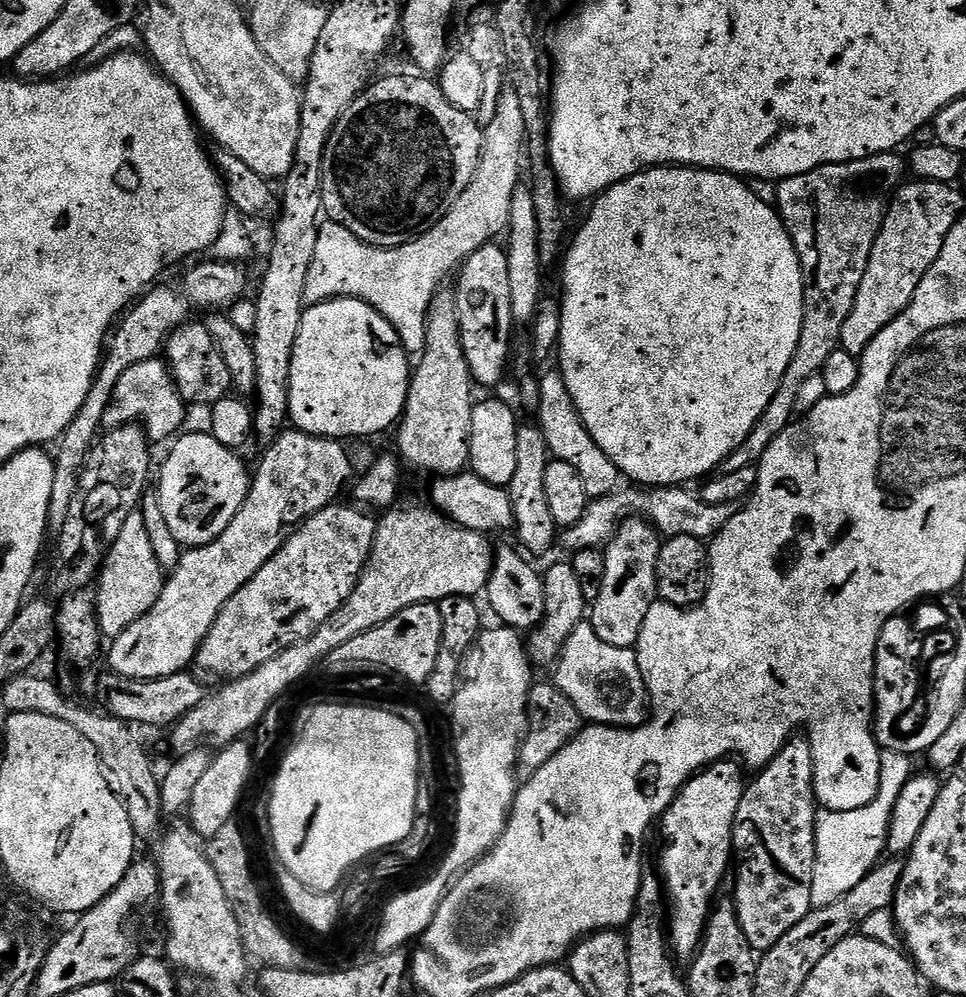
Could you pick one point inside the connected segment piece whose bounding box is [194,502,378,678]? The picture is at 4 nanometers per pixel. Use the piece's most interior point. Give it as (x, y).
(315, 571)

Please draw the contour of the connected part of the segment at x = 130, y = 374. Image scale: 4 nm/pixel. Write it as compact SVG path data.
M157 358L138 362L138 366L130 366L130 370L126 370L122 378L118 378L118 386L114 386L110 406L106 406L103 427L111 430L121 428L123 424L139 422L148 433L149 441L171 441L183 429L185 411L186 401L180 396L167 363Z

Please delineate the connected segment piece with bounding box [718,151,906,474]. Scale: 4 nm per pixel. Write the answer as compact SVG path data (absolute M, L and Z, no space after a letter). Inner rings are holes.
M899 151L883 152L861 160L818 166L806 174L791 176L776 184L775 207L792 235L804 275L802 334L794 358L790 358L790 366L786 366L786 374L782 374L778 394L770 398L770 406L766 406L754 430L750 430L746 442L720 463L719 474L734 474L737 470L759 465L770 442L774 442L774 438L778 438L797 415L796 403L804 387L819 377L826 366L826 358L840 347L842 326L846 318L850 318L850 310L854 310L854 298L858 298L862 274L866 274L874 242L888 213L890 194L906 180L906 160L900 155Z

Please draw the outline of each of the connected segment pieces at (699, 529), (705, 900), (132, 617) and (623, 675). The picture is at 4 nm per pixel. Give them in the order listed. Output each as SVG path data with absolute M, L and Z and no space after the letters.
M628 486L617 490L610 496L603 496L589 503L586 514L578 518L574 526L563 529L562 544L568 547L569 553L581 552L587 548L600 548L607 545L620 527L623 520L629 516L643 516L656 526L656 531L665 537L693 536L705 542L711 541L734 518L738 510L734 504L707 504L699 495L696 496L684 486L670 488L647 488L644 486Z
M735 759L716 761L684 783L662 817L664 845L660 848L659 871L666 889L666 904L670 909L666 916L666 935L671 951L681 961L691 961L700 951L704 931L708 929L708 917L712 915L717 899L716 891L724 875L727 872L729 875L734 860L732 823L746 787L743 771L745 769Z
M143 511L131 512L113 536L116 537L112 540L112 549L109 552L107 549L98 573L100 589L94 592L100 631L108 638L122 634L122 630L138 622L138 618L155 606L166 579L165 569L160 567L158 558L154 558L154 549L150 547Z
M590 622L574 626L570 638L566 638L554 671L558 690L574 702L581 719L589 723L633 728L647 717L650 704L648 687L644 684L635 648L610 646L610 642L602 642L602 638L594 634L594 626Z

